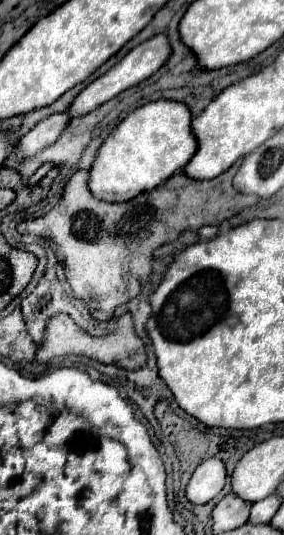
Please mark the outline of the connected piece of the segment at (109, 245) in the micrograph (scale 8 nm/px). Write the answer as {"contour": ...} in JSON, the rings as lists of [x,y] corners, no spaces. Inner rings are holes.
{"contour":[[[238,163],[210,181],[194,181],[184,173],[176,173],[156,189],[138,195],[138,201],[130,203],[104,203],[96,199],[86,187],[88,171],[80,169],[70,177],[60,201],[44,217],[24,221],[16,229],[22,235],[38,235],[50,243],[74,295],[90,303],[90,315],[96,321],[106,321],[114,315],[118,305],[136,297],[146,285],[152,271],[154,249],[174,241],[186,229],[222,223],[258,201],[256,195],[240,195],[232,189],[236,169]]]}

